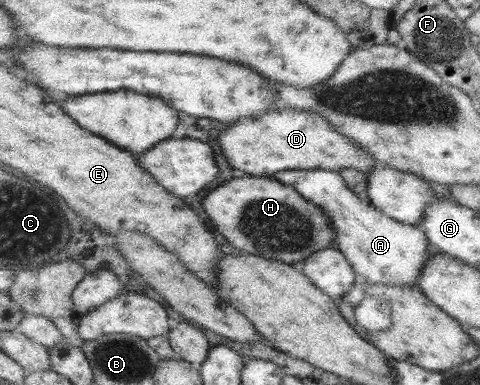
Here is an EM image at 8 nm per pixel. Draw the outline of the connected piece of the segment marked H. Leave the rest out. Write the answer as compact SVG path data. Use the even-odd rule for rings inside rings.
M242 177L230 179L214 188L202 201L202 207L208 219L237 251L269 260L286 262L301 267L303 261L320 249L337 249L336 232L329 215L317 205L310 203L291 185L286 185L274 177Z

